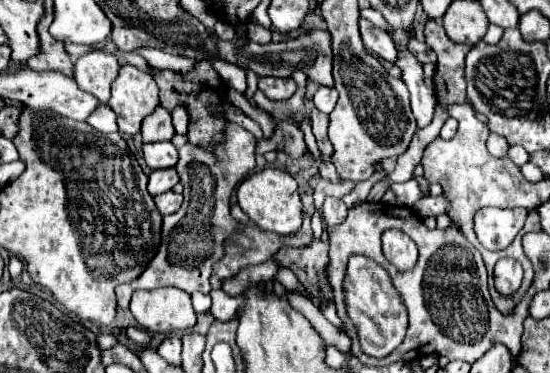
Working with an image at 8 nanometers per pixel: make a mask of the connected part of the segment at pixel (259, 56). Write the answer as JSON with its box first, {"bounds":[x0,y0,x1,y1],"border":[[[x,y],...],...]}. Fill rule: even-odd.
{"bounds":[219,30,333,86],"border":[[[311,30],[307,36],[299,36],[295,40],[287,42],[269,42],[269,44],[255,44],[249,42],[245,48],[239,52],[233,48],[231,42],[221,42],[219,40],[219,56],[227,62],[235,62],[237,66],[247,66],[259,76],[281,76],[287,78],[291,76],[293,70],[303,70],[309,80],[323,84],[323,86],[333,86],[333,76],[331,76],[331,40],[329,34],[323,30]]]}

